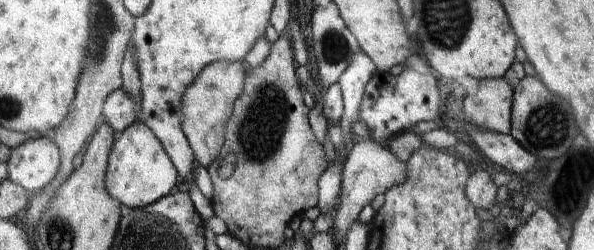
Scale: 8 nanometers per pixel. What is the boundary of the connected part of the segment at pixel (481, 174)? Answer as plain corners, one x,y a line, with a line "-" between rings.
482,168
472,169
467,181
465,194
474,207
489,210
497,204
495,197
498,187
493,183
488,170

